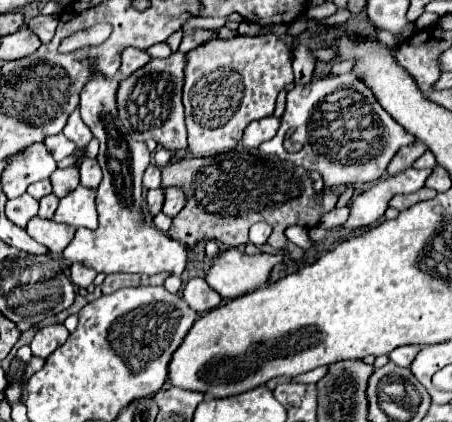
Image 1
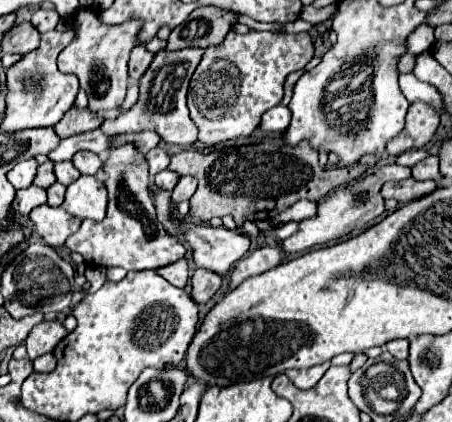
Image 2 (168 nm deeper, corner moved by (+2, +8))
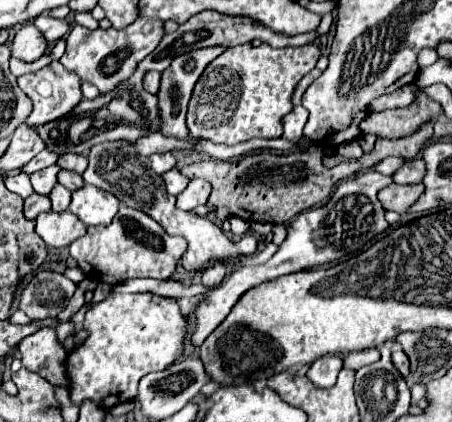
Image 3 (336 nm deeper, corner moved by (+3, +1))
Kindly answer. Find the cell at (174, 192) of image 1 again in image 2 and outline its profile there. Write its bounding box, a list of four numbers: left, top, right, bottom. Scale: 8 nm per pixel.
[173,176,197,204]

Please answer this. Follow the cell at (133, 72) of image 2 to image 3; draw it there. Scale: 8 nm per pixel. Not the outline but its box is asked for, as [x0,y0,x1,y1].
[142,71,160,93]

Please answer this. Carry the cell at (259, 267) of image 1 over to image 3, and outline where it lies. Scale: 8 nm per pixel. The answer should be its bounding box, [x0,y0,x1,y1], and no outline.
[82,141,258,271]

